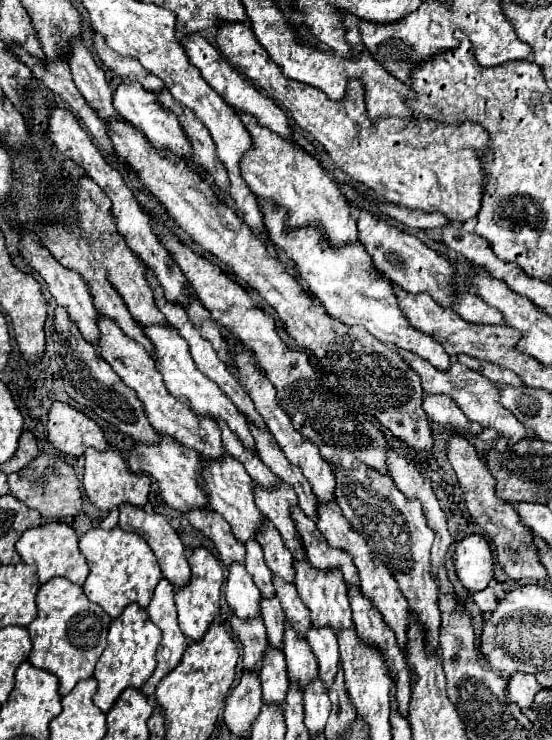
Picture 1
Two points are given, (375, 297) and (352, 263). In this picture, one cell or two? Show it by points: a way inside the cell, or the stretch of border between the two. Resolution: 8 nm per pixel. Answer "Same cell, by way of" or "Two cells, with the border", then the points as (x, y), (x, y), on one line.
Same cell, by way of (372, 292)

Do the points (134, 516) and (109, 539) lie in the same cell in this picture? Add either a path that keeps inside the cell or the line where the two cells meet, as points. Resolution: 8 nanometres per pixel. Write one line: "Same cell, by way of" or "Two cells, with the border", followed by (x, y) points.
Two cells, with the border (119, 527), (125, 530), (125, 532), (139, 534), (140, 537), (145, 538), (151, 550), (155, 553), (156, 561), (161, 567), (162, 577)

